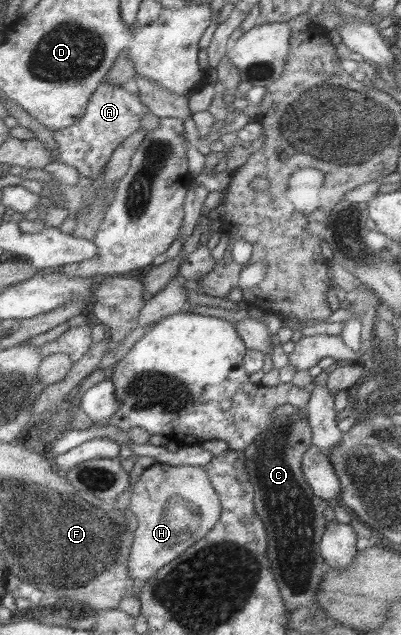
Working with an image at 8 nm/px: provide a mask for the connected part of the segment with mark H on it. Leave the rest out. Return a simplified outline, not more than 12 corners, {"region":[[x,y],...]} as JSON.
{"region":[[203,466],[132,486],[127,576],[143,583],[218,521]]}

